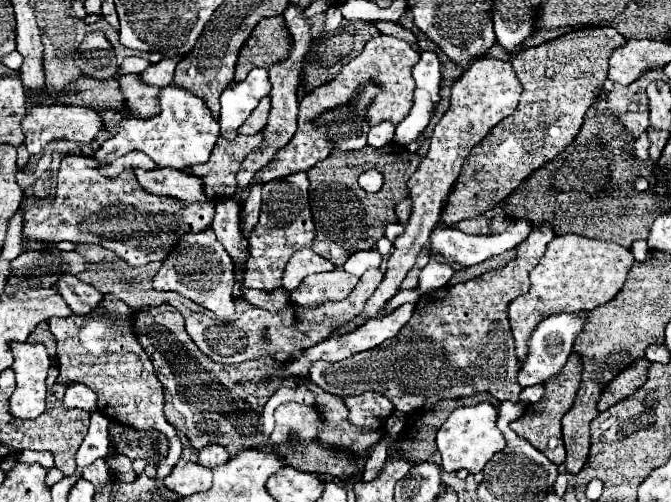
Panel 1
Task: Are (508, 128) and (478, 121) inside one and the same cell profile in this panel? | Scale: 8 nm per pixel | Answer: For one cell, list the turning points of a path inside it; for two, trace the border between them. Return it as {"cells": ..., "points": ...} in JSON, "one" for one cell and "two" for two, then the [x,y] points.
{"cells":"two","points":[[474,149],[476,144],[479,144],[492,131],[492,128],[496,127],[496,124],[499,124],[504,118],[511,116],[516,111],[519,103]]}

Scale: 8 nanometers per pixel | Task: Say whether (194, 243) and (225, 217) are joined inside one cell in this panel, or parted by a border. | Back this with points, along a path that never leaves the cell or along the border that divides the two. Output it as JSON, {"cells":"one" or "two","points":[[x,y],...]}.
{"cells":"two","points":[[211,227],[214,229],[216,238],[224,245],[224,248],[230,253],[230,256],[232,257],[232,260],[235,262],[235,267],[237,269]]}

